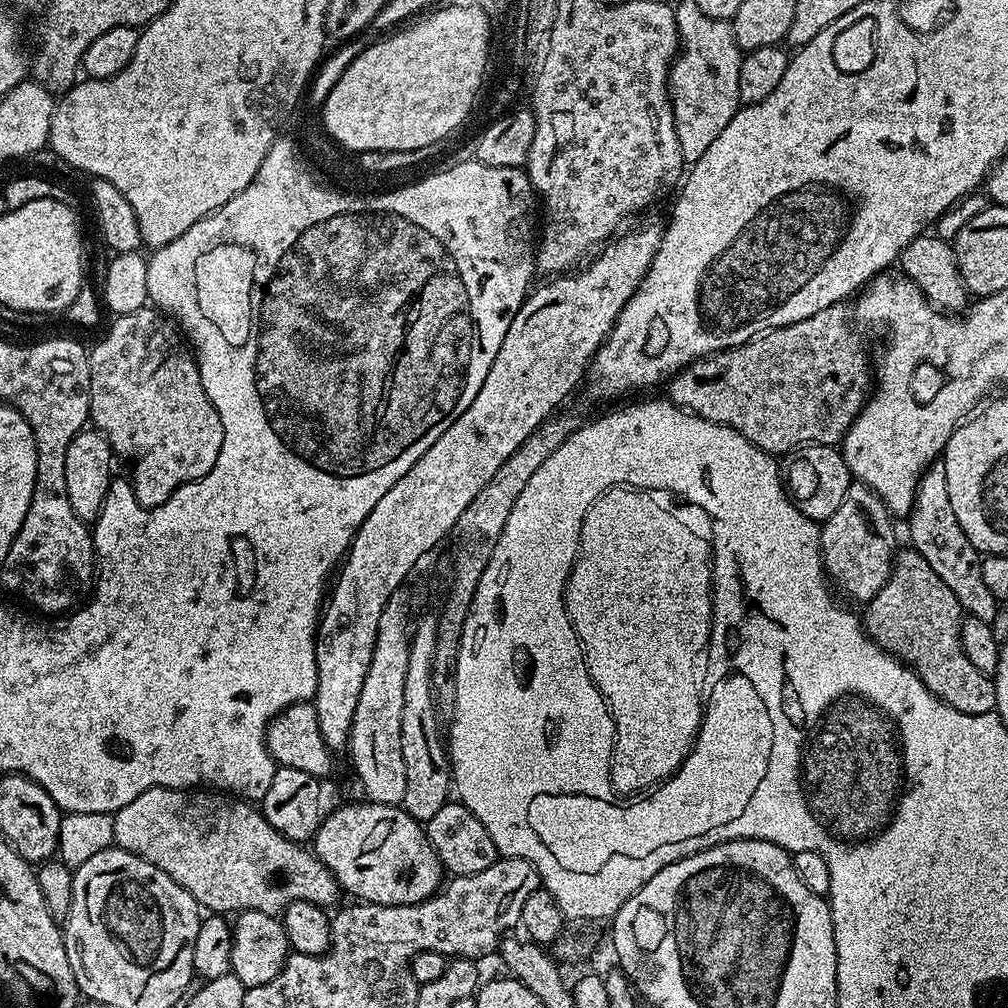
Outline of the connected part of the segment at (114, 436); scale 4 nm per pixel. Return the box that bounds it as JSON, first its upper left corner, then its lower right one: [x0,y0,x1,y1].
[88,307,222,508]

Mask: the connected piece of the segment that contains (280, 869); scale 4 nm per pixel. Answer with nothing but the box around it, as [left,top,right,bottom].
[112,788,342,916]

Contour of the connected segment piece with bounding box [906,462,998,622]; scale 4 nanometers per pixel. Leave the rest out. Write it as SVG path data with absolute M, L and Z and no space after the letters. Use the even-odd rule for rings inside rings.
M937 462L928 469L920 482L918 499L907 517L908 536L911 547L916 549L926 562L930 562L930 570L954 590L954 598L958 598L961 609L974 618L982 618L989 622L995 620L998 611L996 596L986 586L984 577L984 560L982 554L972 545L970 538L958 526L958 518L954 518L954 509L950 506L950 493L946 491L946 470L943 463Z

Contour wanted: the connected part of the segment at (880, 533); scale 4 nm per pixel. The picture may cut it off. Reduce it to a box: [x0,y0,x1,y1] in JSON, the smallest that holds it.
[820,482,898,606]

